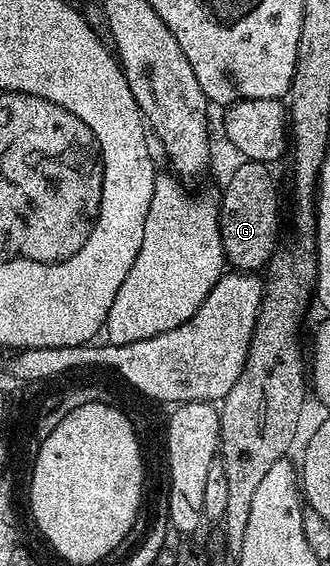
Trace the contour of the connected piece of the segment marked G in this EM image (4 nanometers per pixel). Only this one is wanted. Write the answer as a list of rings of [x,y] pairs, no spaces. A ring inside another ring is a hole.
[[[250,159],[240,162],[219,197],[222,251],[227,265],[237,273],[257,273],[268,263],[278,246],[278,194],[265,163]]]

